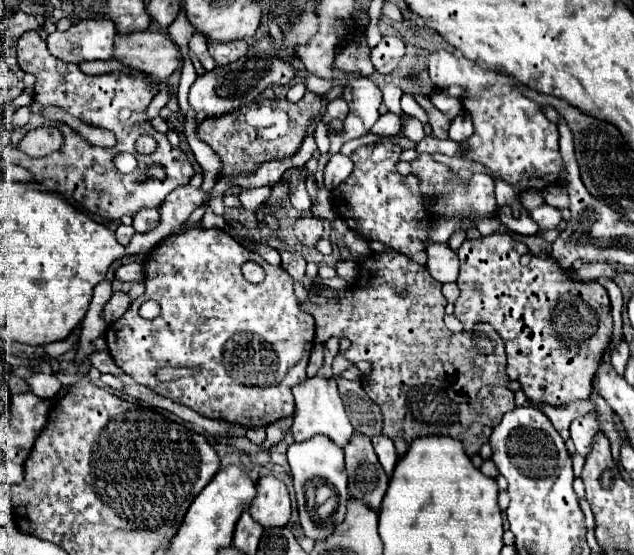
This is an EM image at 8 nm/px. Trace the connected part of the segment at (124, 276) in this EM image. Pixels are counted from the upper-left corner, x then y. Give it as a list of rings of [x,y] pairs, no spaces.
[[[130,262],[130,264],[124,264],[116,270],[116,278],[120,282],[134,282],[134,280],[142,280],[144,274],[142,274],[142,264],[138,262]]]

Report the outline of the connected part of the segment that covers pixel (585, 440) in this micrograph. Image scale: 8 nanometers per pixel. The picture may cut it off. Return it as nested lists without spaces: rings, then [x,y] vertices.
[[[588,414],[588,416],[582,416],[578,420],[572,422],[570,426],[570,436],[574,440],[574,446],[576,446],[576,452],[586,456],[590,452],[590,444],[592,444],[592,438],[600,432],[602,424],[598,420],[598,414]]]

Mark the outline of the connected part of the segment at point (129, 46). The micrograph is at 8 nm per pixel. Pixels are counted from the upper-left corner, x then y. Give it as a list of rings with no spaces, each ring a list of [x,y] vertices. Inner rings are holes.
[[[136,30],[130,34],[118,34],[114,40],[114,60],[120,60],[124,66],[134,68],[138,72],[144,72],[156,80],[168,80],[170,74],[178,68],[180,64],[180,50],[172,42],[168,34],[162,32],[152,32],[152,30]]]

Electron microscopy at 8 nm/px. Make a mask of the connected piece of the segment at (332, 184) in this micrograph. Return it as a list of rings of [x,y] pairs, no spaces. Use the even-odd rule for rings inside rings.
[[[334,154],[324,170],[326,188],[328,190],[338,188],[338,184],[342,184],[350,176],[350,172],[352,172],[352,160],[344,154]]]

